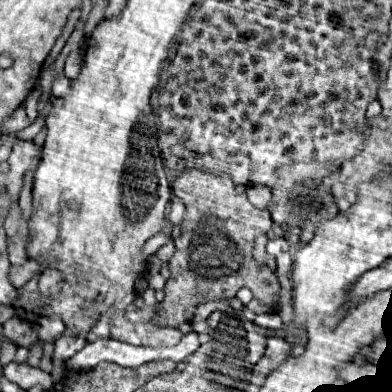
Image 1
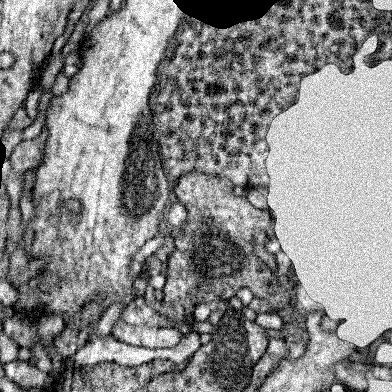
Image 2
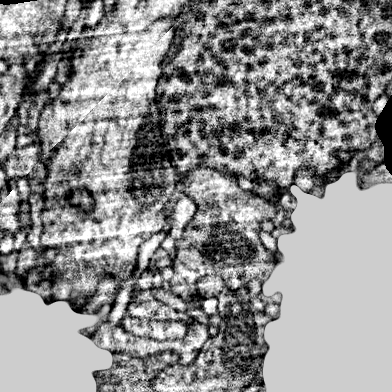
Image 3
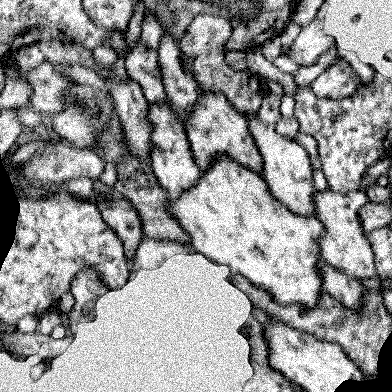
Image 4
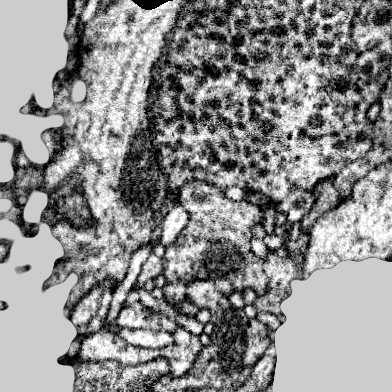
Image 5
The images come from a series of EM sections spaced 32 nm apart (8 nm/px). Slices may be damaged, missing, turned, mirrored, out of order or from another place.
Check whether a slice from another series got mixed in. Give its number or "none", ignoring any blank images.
4

